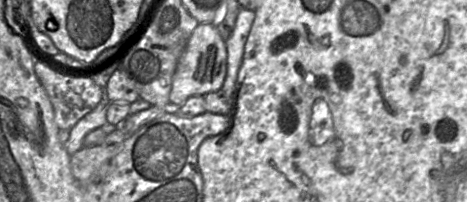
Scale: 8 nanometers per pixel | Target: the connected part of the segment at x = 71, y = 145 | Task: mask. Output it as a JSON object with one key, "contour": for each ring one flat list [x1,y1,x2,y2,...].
{"contour":[[103,91,103,98,97,106,70,129,69,138,65,144,65,149,70,156,84,147,83,140,89,132,100,127,107,127,106,110,109,103]]}

